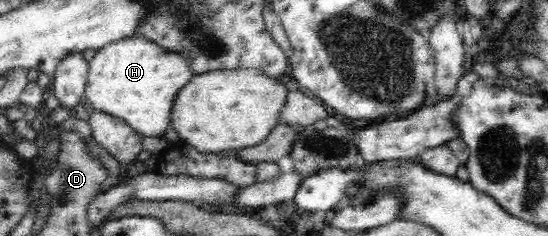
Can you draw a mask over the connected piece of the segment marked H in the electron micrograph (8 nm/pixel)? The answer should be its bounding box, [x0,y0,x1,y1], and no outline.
[85,36,193,137]

